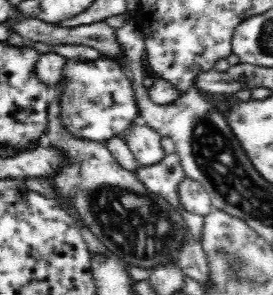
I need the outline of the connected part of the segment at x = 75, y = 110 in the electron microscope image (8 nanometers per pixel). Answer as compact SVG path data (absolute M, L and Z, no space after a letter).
M102 57L92 63L68 61L68 67L64 67L62 77L66 77L66 85L68 85L66 103L62 103L62 97L60 97L62 121L72 135L80 139L106 143L108 139L126 131L132 125L132 121L140 119L138 107L132 95L132 85L128 77L122 73L120 65L116 65L112 59Z

